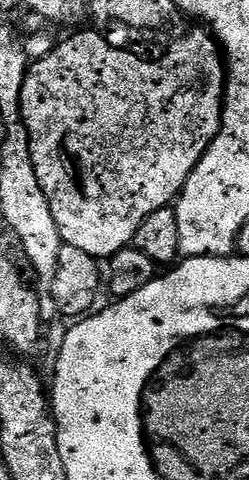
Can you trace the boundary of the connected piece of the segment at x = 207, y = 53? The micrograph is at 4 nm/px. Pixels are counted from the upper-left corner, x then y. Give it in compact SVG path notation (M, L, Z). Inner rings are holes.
M196 27L185 37L180 37L168 49L168 54L161 61L147 61L128 49L119 49L111 45L100 33L76 33L56 43L53 50L44 58L33 60L28 66L28 74L22 89L20 114L24 116L26 131L30 139L30 155L34 163L34 171L38 175L38 183L49 200L50 211L54 222L58 225L63 244L78 247L97 259L110 259L118 251L129 248L136 240L138 227L154 211L167 209L179 198L184 189L186 179L194 171L194 167L202 159L210 143L218 135L220 120L224 114L224 83L226 80L226 62L222 50L213 34L207 28Z

